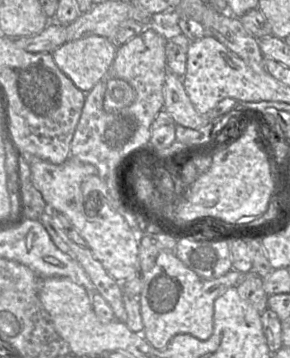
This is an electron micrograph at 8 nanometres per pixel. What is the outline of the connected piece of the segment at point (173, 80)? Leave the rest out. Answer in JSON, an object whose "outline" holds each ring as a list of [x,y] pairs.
{"outline":[[[168,69],[163,94],[163,110],[172,117],[176,125],[199,129],[209,124],[209,120],[194,108],[184,88],[182,77],[171,73]]]}

